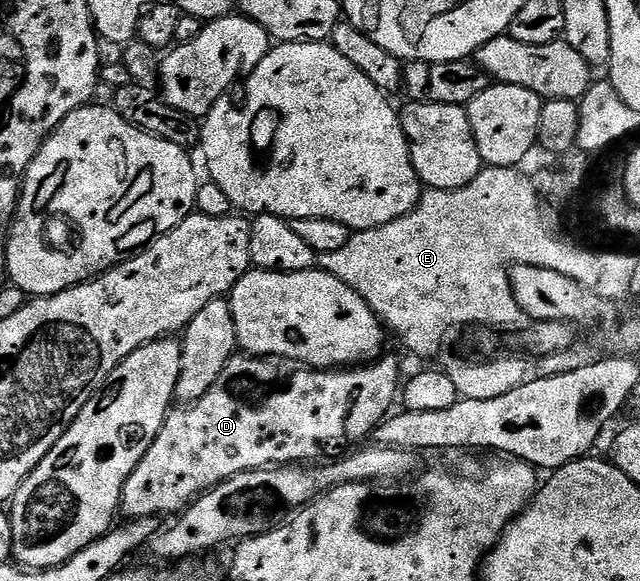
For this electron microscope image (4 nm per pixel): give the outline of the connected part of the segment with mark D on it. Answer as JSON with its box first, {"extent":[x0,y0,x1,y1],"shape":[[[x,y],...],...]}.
{"extent":[122,353,402,519],"shape":[[[247,353],[233,355],[230,362],[226,365],[226,369],[222,369],[222,377],[218,377],[218,381],[214,381],[214,385],[210,389],[210,393],[206,393],[206,397],[202,397],[197,403],[180,405],[168,412],[168,420],[162,425],[158,437],[154,437],[154,445],[150,445],[150,449],[146,449],[146,457],[142,457],[142,461],[138,461],[134,473],[130,473],[130,477],[126,481],[122,500],[123,514],[126,513],[125,516],[128,519],[151,519],[153,517],[165,517],[164,515],[172,517],[183,511],[199,495],[204,494],[206,491],[211,491],[213,487],[226,482],[227,479],[234,477],[238,473],[257,471],[263,467],[274,467],[277,465],[296,465],[301,461],[308,461],[304,459],[310,458],[315,453],[316,447],[330,442],[335,435],[348,434],[352,439],[360,439],[363,435],[371,436],[374,429],[379,427],[388,418],[390,412],[393,410],[392,402],[395,399],[397,402],[398,396],[402,391],[400,363],[394,356],[387,355],[385,354],[383,357],[367,365],[357,365],[343,369],[306,367],[303,363],[295,363],[293,359],[283,359],[277,355],[265,355],[263,357]]]}

